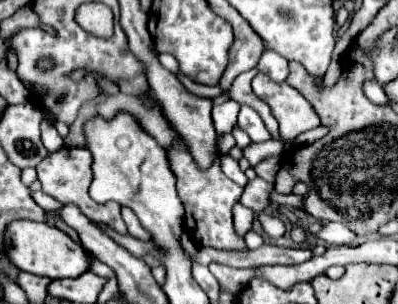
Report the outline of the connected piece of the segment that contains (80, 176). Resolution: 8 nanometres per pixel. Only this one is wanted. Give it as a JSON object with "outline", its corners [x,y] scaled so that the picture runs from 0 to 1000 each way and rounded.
{"outline":[[[158,480],[143,500],[123,500],[93,546],[93,572],[98,572],[98,592],[108,605],[108,632],[143,651],[153,671],[173,671],[173,664],[193,671],[224,724],[264,730],[269,743],[284,743],[284,757],[319,757],[314,737],[309,737],[309,717],[304,717],[304,678],[294,664],[244,671],[239,658],[229,658],[229,645],[224,645],[224,605],[234,592],[229,533],[234,533],[229,500],[214,493],[214,487]]]}

